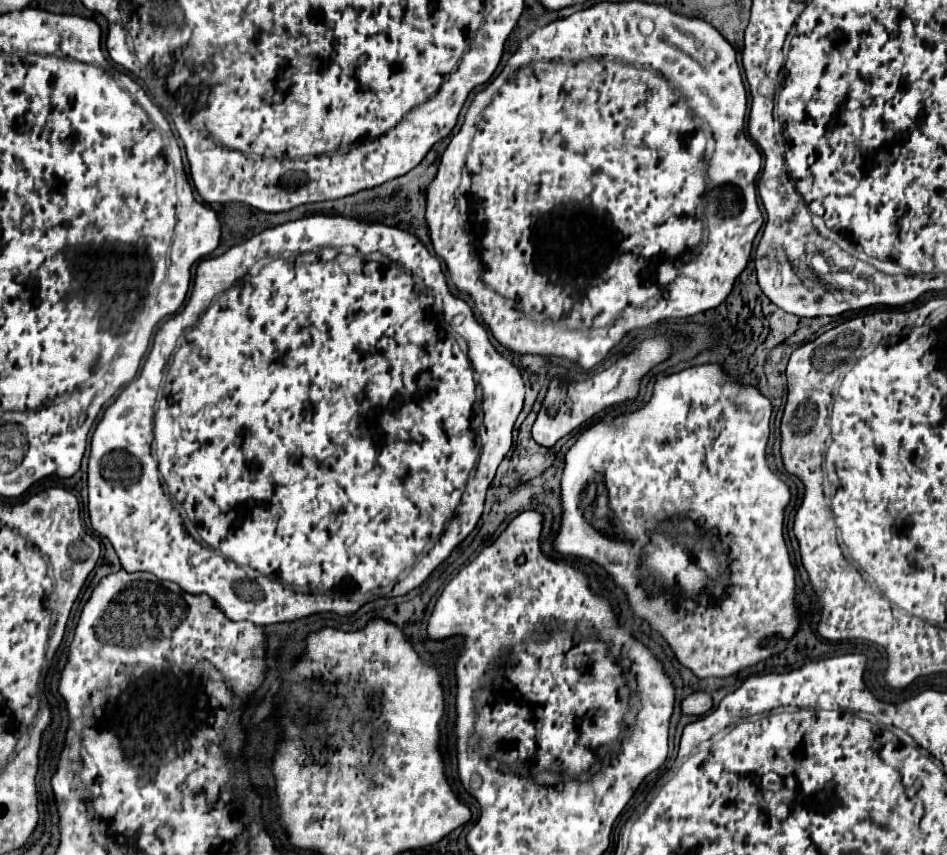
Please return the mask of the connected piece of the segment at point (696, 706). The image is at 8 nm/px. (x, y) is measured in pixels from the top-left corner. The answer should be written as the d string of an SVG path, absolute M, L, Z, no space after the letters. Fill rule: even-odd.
M704 692L690 694L682 700L682 712L688 716L702 716L712 708L712 698Z

